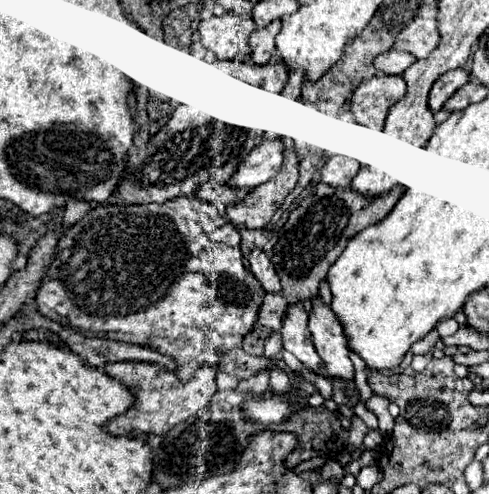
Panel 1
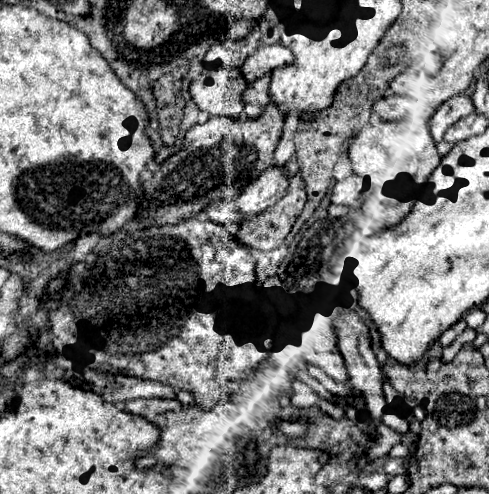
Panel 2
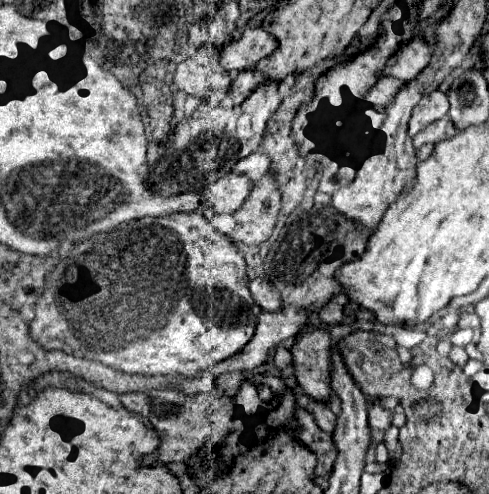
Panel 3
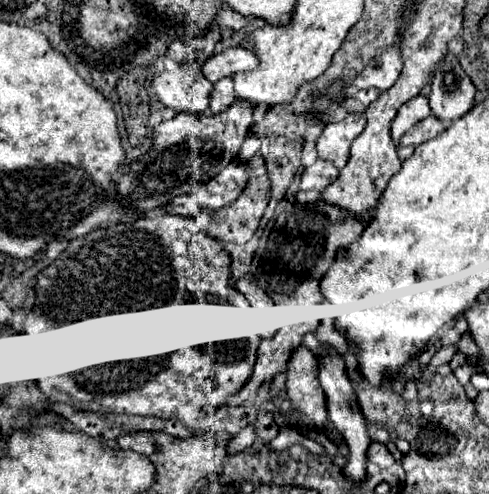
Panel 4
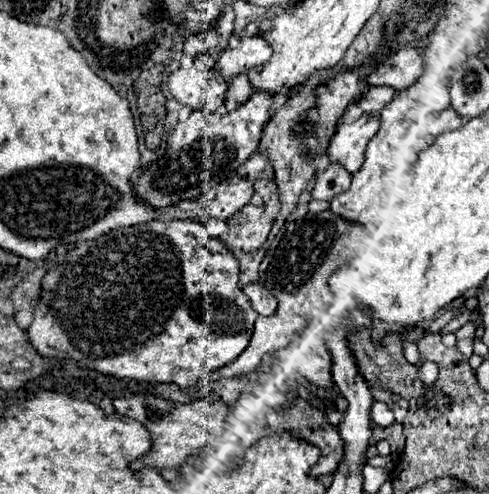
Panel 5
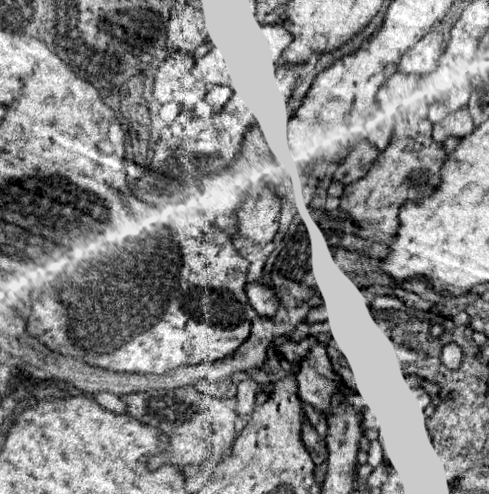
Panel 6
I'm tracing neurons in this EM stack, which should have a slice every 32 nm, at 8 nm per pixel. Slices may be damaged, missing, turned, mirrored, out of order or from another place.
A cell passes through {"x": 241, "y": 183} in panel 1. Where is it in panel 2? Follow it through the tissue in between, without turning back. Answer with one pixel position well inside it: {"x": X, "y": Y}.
{"x": 270, "y": 187}

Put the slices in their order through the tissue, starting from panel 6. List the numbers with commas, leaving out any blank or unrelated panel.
6, 3, 5, 4, 2, 1

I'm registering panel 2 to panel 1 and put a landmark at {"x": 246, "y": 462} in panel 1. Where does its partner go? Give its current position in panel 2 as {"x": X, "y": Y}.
{"x": 273, "y": 480}

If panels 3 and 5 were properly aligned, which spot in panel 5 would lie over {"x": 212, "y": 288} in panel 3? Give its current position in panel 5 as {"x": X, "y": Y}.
{"x": 208, "y": 295}

